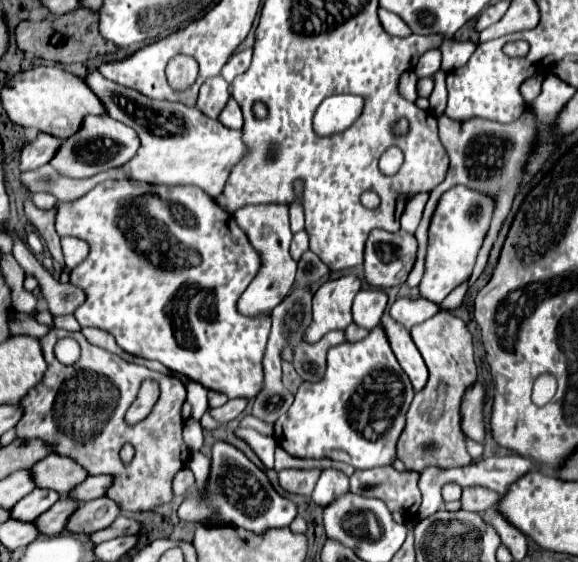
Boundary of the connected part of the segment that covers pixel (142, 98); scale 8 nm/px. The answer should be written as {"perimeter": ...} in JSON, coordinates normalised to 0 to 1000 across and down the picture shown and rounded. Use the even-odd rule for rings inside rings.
{"perimeter":[[[170,123],[152,126],[145,144],[159,158],[159,165],[173,176],[173,183],[183,190],[183,205],[228,226],[242,240],[242,269],[228,286],[215,290],[215,297],[201,297],[194,304],[180,304],[152,319],[125,319],[104,311],[90,301],[90,294],[66,297],[62,304],[38,304],[35,326],[52,340],[52,347],[80,340],[90,343],[97,354],[125,358],[149,347],[159,333],[166,333],[183,319],[215,319],[215,315],[263,329],[339,329],[349,333],[349,340],[356,340],[370,354],[384,343],[398,297],[405,297],[426,269],[419,258],[419,237],[405,233],[419,230],[419,198],[405,176],[394,180],[394,187],[381,201],[381,215],[374,215],[360,212],[339,190],[298,180],[256,176],[253,169],[242,169],[225,155],[208,155],[204,148],[180,141],[180,133],[173,133]]]}

